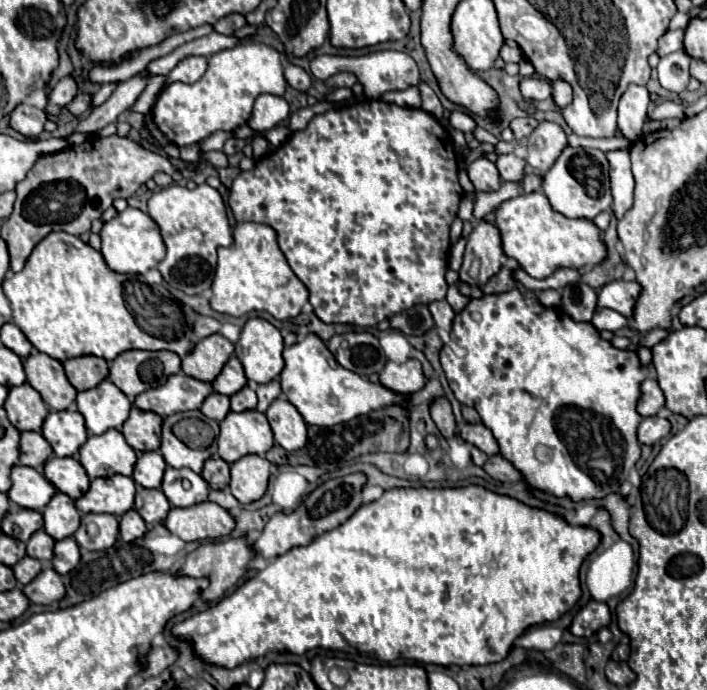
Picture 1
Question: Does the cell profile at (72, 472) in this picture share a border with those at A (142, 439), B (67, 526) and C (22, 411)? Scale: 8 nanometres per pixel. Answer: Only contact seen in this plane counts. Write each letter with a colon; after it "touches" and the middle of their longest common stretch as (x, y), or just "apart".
A: apart
B: touches (65, 494)
C: apart

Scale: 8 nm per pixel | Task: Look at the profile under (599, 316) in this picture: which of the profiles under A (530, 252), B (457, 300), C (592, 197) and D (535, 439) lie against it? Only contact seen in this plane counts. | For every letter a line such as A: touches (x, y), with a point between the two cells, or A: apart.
A: apart
B: apart
C: apart
D: touches (596, 327)

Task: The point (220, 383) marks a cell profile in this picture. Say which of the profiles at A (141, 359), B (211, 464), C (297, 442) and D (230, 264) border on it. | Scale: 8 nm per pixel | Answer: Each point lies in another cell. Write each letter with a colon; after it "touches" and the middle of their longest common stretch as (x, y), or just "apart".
A: apart
B: apart
C: apart
D: apart

